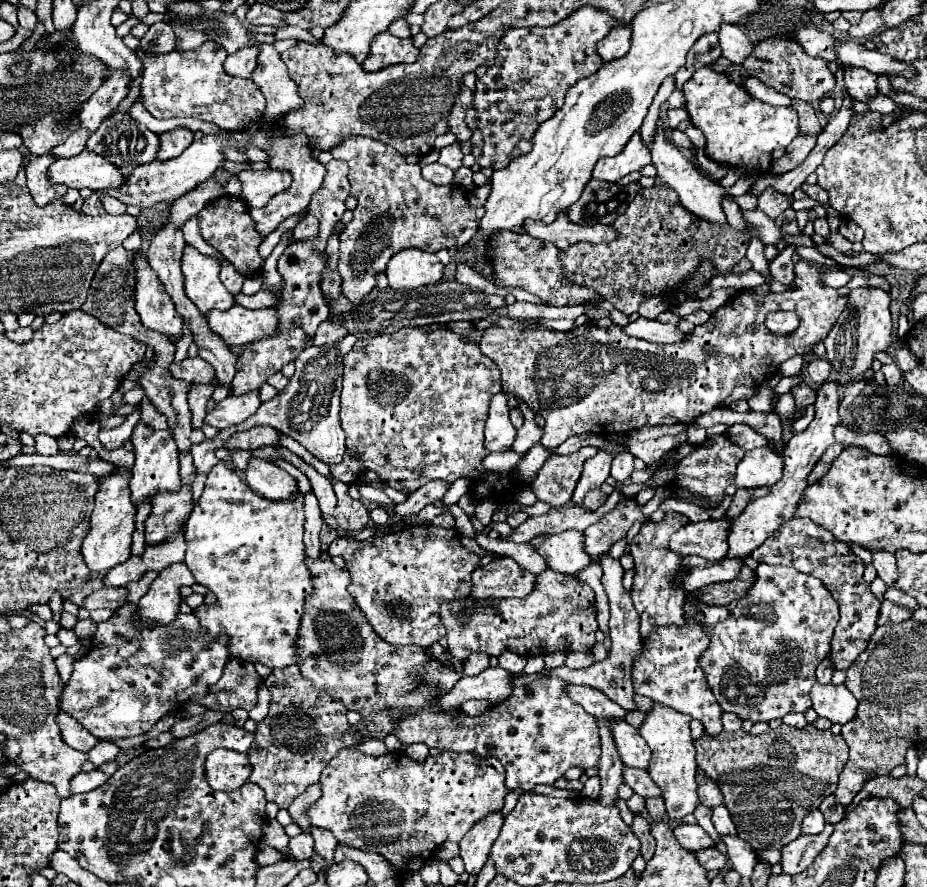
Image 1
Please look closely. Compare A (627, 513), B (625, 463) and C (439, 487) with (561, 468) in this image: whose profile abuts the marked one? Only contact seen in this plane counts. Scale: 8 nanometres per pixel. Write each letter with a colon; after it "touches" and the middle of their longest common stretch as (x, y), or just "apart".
A: apart
B: apart
C: apart

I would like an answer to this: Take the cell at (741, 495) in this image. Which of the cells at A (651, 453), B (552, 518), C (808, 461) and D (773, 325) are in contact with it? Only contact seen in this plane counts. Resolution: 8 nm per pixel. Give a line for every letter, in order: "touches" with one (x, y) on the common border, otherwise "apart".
A: apart
B: apart
C: touches (751, 501)
D: apart

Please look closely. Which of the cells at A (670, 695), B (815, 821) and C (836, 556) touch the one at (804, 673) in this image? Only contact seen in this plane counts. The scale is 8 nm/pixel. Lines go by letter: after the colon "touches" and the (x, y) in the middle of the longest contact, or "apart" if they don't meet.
A: touches (701, 666)
B: apart
C: touches (823, 585)

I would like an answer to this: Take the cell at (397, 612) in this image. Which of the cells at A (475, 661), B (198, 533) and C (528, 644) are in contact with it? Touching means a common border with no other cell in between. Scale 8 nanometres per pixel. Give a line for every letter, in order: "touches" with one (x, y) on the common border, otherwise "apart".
A: touches (369, 622)
B: apart
C: touches (440, 617)

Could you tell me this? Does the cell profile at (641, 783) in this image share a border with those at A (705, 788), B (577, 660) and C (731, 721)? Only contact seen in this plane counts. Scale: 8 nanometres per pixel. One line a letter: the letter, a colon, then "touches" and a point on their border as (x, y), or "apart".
A: apart
B: apart
C: apart

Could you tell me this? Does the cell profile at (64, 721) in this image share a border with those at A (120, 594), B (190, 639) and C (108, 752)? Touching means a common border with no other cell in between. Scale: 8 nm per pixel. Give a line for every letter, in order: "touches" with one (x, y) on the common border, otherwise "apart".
A: apart
B: touches (80, 724)
C: touches (93, 746)

